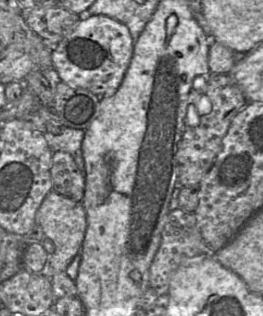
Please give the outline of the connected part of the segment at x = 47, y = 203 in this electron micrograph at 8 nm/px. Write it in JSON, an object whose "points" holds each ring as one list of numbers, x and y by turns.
{"points":[[51,190,37,210,36,223,41,226,45,236,55,246,54,252,49,255,42,270,42,273,51,279,55,274,66,271,74,256,81,251,87,228,86,212,82,202,74,201]]}

